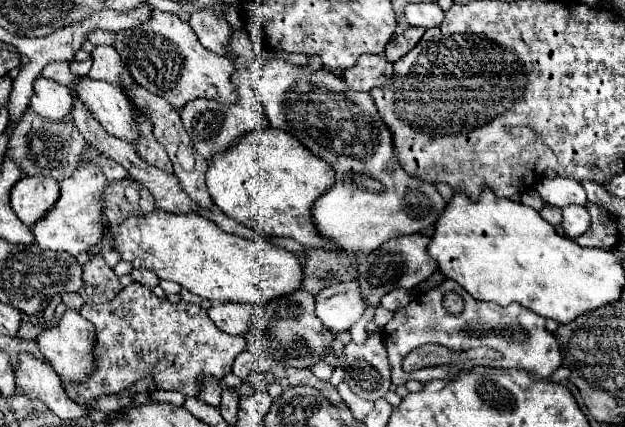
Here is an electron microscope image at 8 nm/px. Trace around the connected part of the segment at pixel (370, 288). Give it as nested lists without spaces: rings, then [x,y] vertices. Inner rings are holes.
[[[410,234],[410,236],[398,236],[390,242],[386,242],[384,246],[380,246],[378,250],[370,252],[358,266],[358,284],[362,290],[362,296],[368,300],[370,306],[376,306],[380,296],[396,290],[396,288],[414,288],[416,284],[420,284],[422,280],[426,280],[428,276],[432,276],[434,272],[438,272],[438,264],[436,260],[432,260],[428,256],[428,246],[430,236],[426,234]]]

